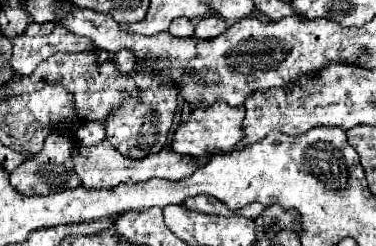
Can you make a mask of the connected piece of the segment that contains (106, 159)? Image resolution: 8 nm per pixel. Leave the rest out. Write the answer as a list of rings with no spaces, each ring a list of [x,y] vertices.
[[[101,141],[93,147],[83,147],[83,145],[73,147],[73,165],[75,165],[77,177],[81,179],[81,185],[83,187],[95,187],[95,189],[115,187],[119,183],[127,183],[127,185],[143,183],[143,181],[149,181],[153,177],[177,181],[177,179],[183,179],[189,173],[193,173],[195,165],[201,163],[201,161],[207,161],[207,155],[191,161],[191,157],[185,157],[185,155],[179,155],[179,153],[173,153],[173,151],[159,151],[155,155],[149,155],[149,157],[143,157],[143,159],[129,159],[129,157],[123,157],[109,141]]]

